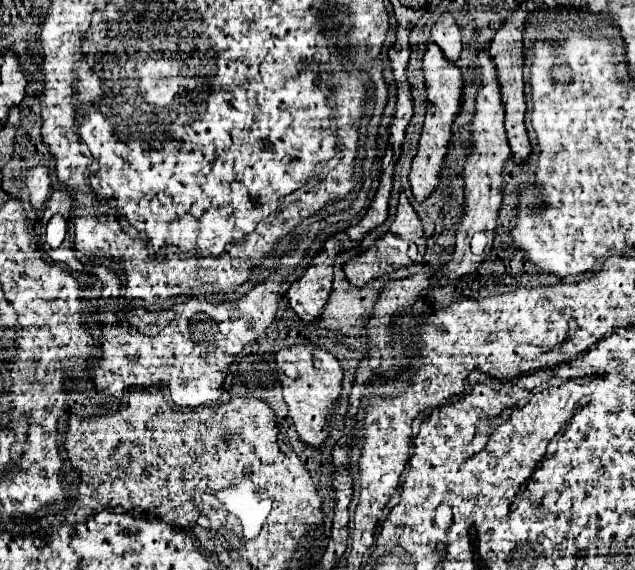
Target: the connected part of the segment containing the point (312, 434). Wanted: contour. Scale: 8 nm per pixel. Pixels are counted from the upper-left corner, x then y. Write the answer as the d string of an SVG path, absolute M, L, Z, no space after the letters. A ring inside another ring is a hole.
M311 343L291 345L289 349L281 349L275 353L275 361L277 361L277 371L279 371L279 381L283 387L283 397L289 407L289 417L293 419L301 441L305 441L311 447L319 447L327 437L325 417L333 411L333 403L337 401L339 389L341 389L343 369L339 361L327 349L321 349ZM283 363L293 363L299 369L299 377L297 379L287 377L281 369Z

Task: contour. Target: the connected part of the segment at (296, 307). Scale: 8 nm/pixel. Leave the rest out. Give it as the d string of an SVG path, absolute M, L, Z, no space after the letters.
M331 235L323 249L311 259L311 265L303 271L301 279L293 281L287 299L291 309L303 321L315 321L321 315L321 309L329 297L333 281L333 259L343 249L339 235Z

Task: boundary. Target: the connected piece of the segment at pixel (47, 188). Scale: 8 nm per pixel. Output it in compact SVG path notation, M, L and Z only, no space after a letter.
M37 165L29 169L25 185L29 189L29 203L33 211L39 211L45 203L45 199L51 193L51 177L49 177L49 167L47 165Z

